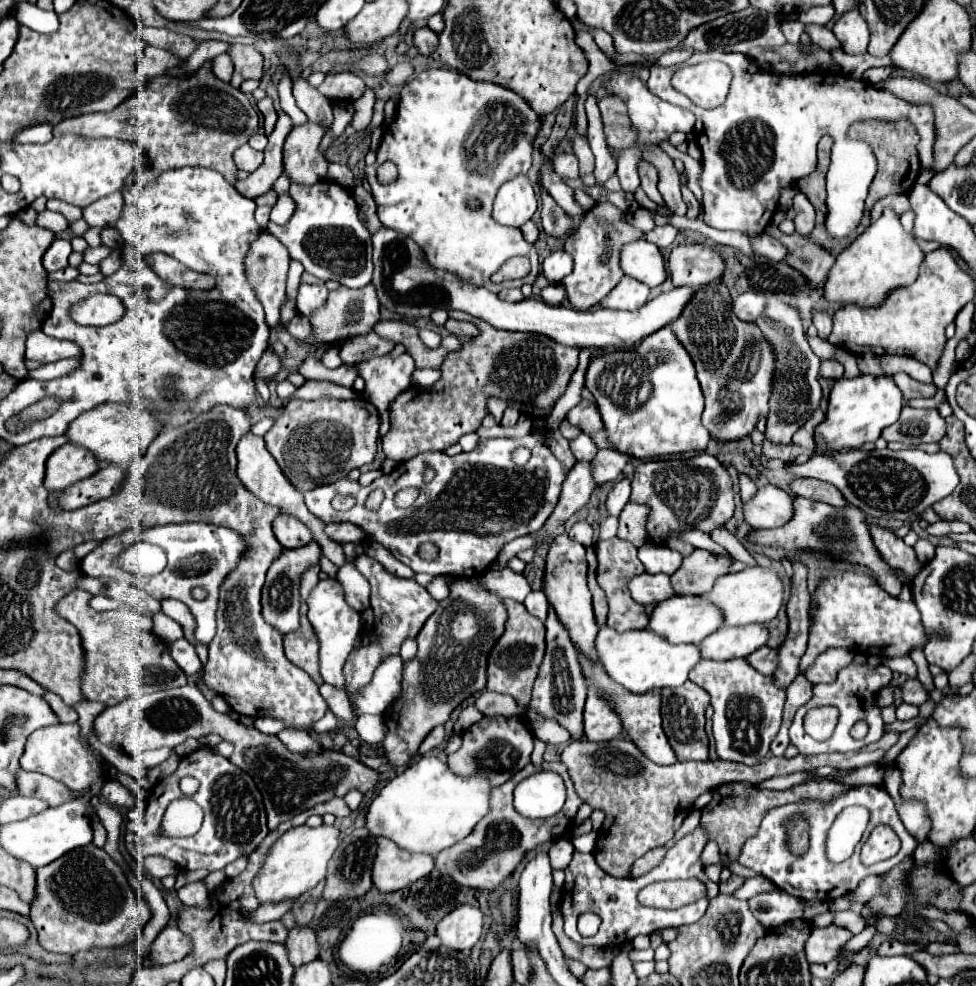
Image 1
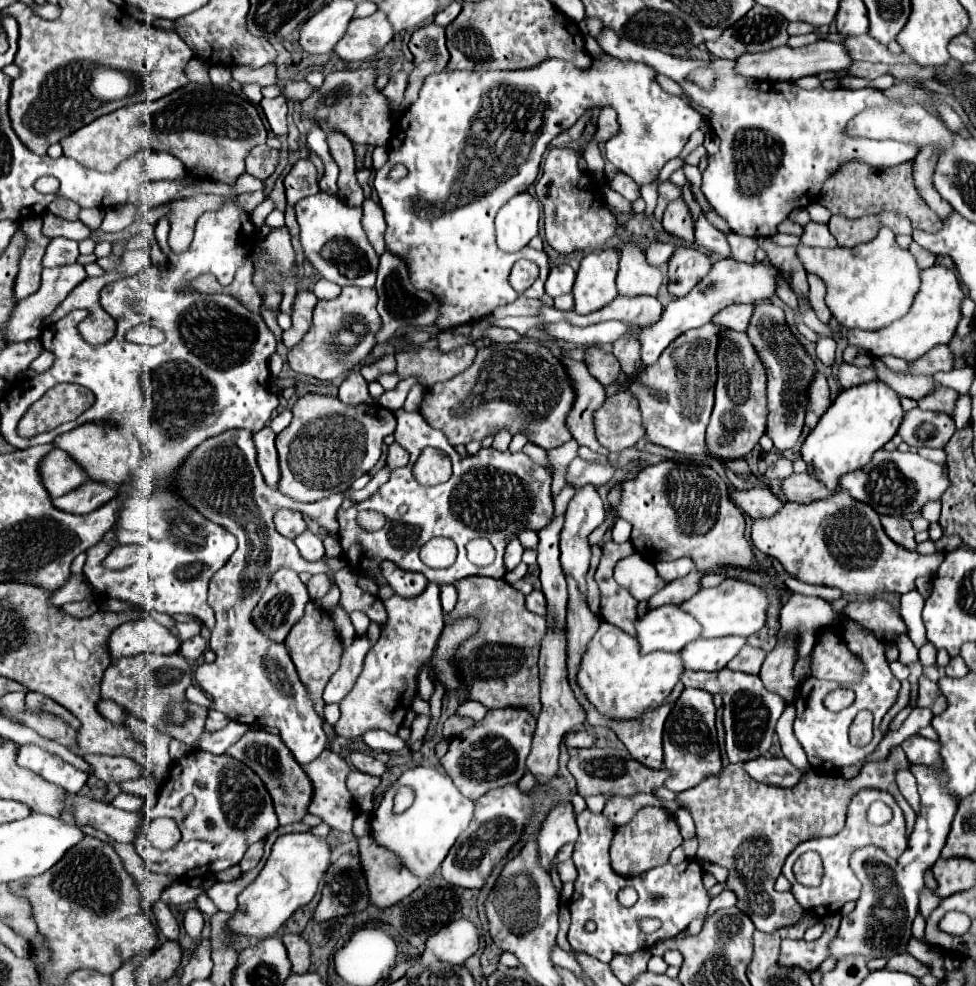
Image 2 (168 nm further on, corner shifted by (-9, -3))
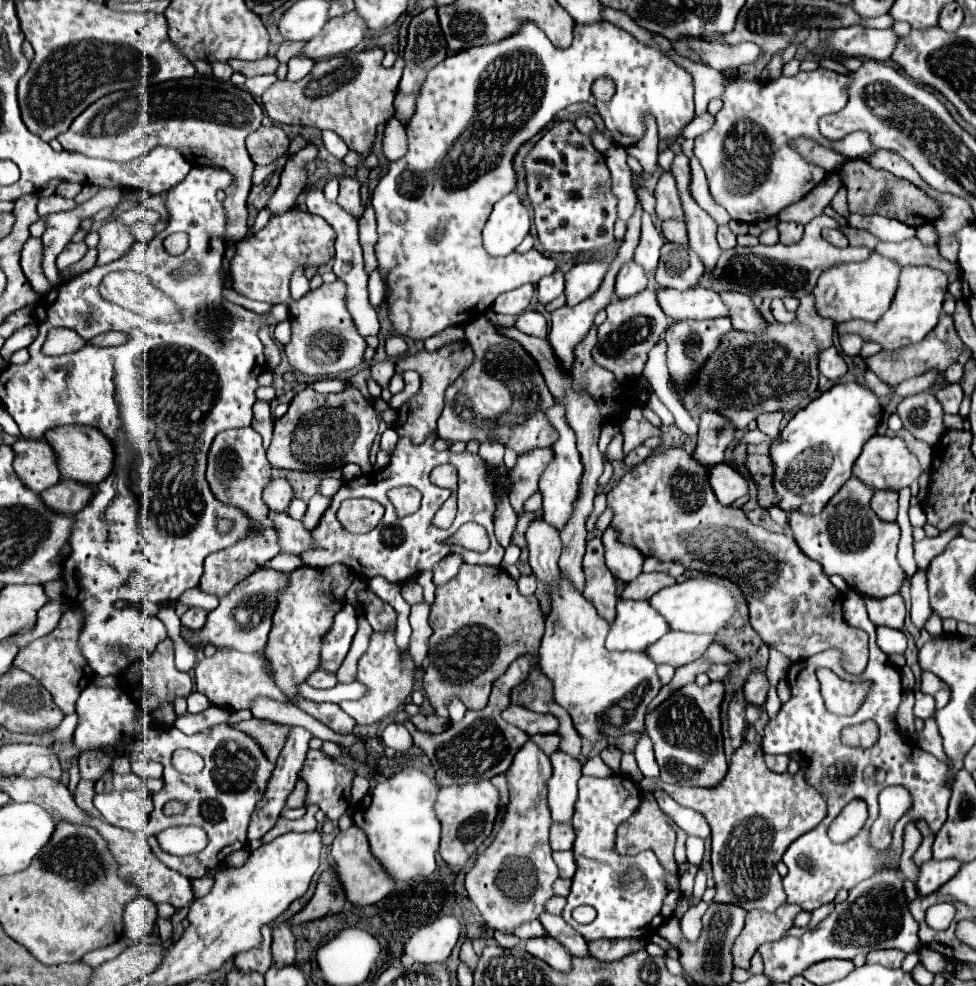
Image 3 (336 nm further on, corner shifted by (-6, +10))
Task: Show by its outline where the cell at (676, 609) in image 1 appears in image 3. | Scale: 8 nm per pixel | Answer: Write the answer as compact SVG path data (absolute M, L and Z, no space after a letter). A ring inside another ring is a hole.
M619 600L617 614L605 640L607 650L645 650L669 632L667 622L647 602Z

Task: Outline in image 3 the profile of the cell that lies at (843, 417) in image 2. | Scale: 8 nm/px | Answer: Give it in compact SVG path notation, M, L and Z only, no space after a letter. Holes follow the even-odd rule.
M855 382L847 384L837 384L819 398L811 400L805 408L801 408L781 430L779 438L771 442L769 448L769 458L773 464L773 474L771 474L771 484L775 494L779 496L777 506L785 512L801 512L801 514L819 514L827 502L839 492L839 488L849 480L851 468L855 460L861 454L863 444L875 436L877 424L881 420L881 406L877 396L867 390L865 386L859 386Z

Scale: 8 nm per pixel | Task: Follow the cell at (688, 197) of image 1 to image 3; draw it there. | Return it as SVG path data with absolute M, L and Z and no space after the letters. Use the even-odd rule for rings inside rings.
M719 226L719 230L717 230L717 242L719 242L721 250L729 250L729 248L735 246L735 234L727 226Z

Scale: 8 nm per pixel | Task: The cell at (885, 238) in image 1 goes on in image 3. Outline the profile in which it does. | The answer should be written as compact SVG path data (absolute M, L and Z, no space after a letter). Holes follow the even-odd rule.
M877 252L871 254L865 262L851 262L841 264L835 268L829 268L817 282L813 296L815 296L815 308L819 316L833 320L835 324L847 322L847 320L867 320L875 322L883 316L883 312L891 306L897 280L899 280L899 264L895 264L889 258L879 256Z

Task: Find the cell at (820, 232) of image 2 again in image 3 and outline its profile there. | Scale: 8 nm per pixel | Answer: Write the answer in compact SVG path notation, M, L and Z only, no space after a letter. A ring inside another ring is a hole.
M823 230L823 236L827 236L827 240L831 242L831 244L835 244L837 248L847 248L849 246L849 240L847 240L847 236L841 232L841 230Z

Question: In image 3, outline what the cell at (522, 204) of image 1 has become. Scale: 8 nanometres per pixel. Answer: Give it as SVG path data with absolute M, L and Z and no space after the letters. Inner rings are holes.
M511 192L493 206L493 212L483 228L483 248L489 256L507 256L523 242L529 228L529 212L517 194Z

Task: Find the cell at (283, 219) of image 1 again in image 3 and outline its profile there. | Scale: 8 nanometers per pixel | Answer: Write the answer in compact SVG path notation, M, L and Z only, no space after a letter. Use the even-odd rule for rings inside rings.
M297 268L293 278L291 278L291 298L297 300L301 298L305 292L309 292L309 280L303 274L303 268Z

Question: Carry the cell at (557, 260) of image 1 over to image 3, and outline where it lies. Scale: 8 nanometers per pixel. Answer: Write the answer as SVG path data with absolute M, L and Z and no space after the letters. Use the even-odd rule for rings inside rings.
M557 270L555 276L549 276L549 278L543 278L539 284L537 284L537 302L539 304L549 304L551 300L555 300L557 296L563 294L563 274Z

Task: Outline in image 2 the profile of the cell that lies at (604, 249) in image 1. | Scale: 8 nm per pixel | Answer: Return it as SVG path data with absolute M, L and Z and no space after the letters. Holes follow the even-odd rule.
M612 247L594 249L582 259L572 289L574 311L578 315L598 311L618 295L616 271L618 251Z

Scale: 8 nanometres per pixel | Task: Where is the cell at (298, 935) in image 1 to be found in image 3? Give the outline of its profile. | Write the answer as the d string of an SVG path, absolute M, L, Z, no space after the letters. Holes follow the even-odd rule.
M285 922L273 926L271 956L273 956L273 966L277 968L289 966L295 960L295 938L291 934L291 928Z

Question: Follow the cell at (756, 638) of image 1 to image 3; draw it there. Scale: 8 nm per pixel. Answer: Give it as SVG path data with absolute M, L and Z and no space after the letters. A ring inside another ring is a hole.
M667 632L655 644L651 644L645 654L655 664L669 664L673 668L685 666L703 656L705 648L713 642L713 636L703 634L683 634L683 632Z

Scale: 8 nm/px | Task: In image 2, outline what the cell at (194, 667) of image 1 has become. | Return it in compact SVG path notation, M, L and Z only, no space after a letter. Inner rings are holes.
M198 635L198 637L192 637L188 641L184 641L180 645L180 655L190 659L190 661L196 661L198 657L202 657L202 653L206 651L206 641Z

